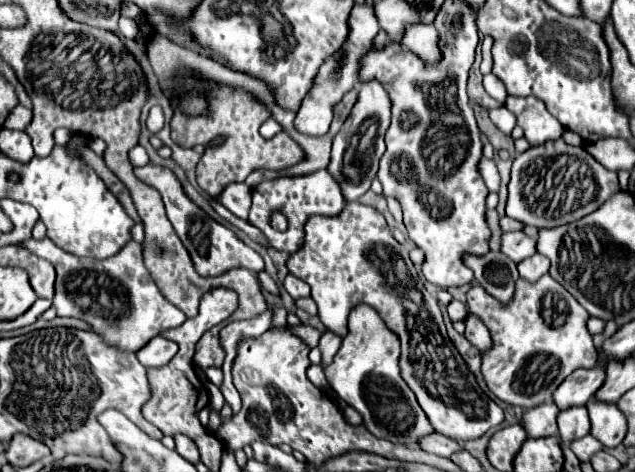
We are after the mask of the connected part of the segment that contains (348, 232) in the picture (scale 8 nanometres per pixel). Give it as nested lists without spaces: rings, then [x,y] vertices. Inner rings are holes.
[[[353,202],[343,208],[337,216],[311,216],[305,222],[305,240],[297,252],[293,252],[287,260],[287,268],[297,278],[305,280],[311,286],[311,298],[319,306],[319,318],[321,322],[337,332],[337,336],[345,336],[347,328],[347,316],[349,312],[359,304],[365,302],[373,306],[383,322],[399,336],[401,340],[401,374],[403,380],[409,384],[409,388],[415,392],[421,408],[429,416],[433,428],[439,434],[445,434],[457,442],[467,442],[483,436],[491,428],[499,426],[505,420],[503,408],[497,406],[477,384],[473,372],[467,368],[461,354],[455,350],[453,342],[447,336],[443,316],[437,304],[437,298],[433,298],[425,286],[423,280],[419,280],[419,274],[409,260],[409,252],[403,244],[399,244],[385,218],[371,206]]]

